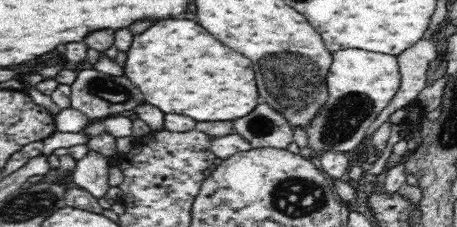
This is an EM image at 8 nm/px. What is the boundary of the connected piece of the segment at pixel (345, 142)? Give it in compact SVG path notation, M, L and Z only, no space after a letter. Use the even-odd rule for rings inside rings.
M339 50L333 54L333 66L327 76L329 98L321 112L308 126L308 139L315 152L342 150L352 153L365 132L372 130L374 120L387 108L401 85L397 58L391 54L377 54L367 50Z

